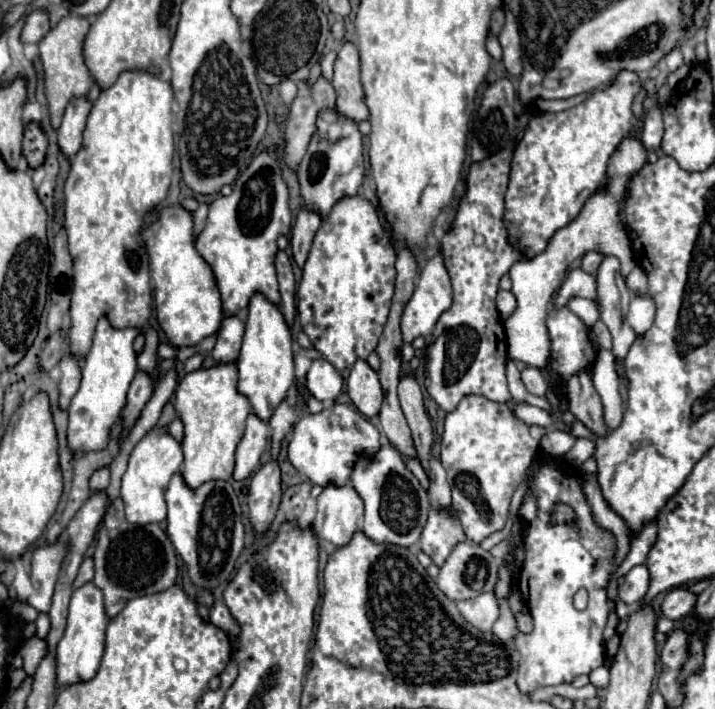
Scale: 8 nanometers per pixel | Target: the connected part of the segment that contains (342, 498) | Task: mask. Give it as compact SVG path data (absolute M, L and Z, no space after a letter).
M325 486L317 498L317 516L313 530L319 540L327 540L333 548L349 544L353 534L359 530L363 506L353 486Z

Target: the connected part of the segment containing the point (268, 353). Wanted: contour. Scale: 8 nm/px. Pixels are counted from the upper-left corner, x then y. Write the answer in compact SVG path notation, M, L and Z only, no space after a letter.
M253 298L247 312L241 354L237 360L237 372L239 372L237 390L249 400L253 414L259 416L263 422L269 422L275 408L287 398L289 388L295 384L295 364L291 344L293 344L291 332L289 326L285 324L281 310L277 310L277 306L269 306L265 298Z

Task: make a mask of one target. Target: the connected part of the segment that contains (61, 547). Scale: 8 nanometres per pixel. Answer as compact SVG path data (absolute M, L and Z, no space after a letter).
M59 540L55 544L43 544L35 550L35 554L29 555L31 558L30 579L35 588L27 600L29 606L33 606L39 612L49 612L51 598L53 598L53 588L57 582L57 574L61 570L61 562L65 558L65 542Z

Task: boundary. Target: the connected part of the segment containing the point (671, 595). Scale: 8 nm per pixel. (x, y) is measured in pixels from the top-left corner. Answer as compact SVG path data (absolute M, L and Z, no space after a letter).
M675 588L675 590L667 592L667 596L663 598L663 602L661 602L661 614L665 618L671 618L671 620L681 620L687 614L691 614L695 600L697 600L697 596L691 594L689 590Z

